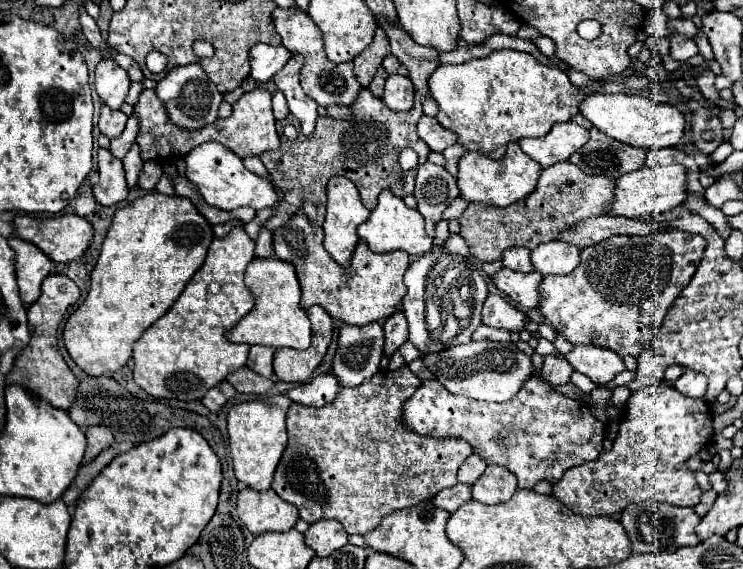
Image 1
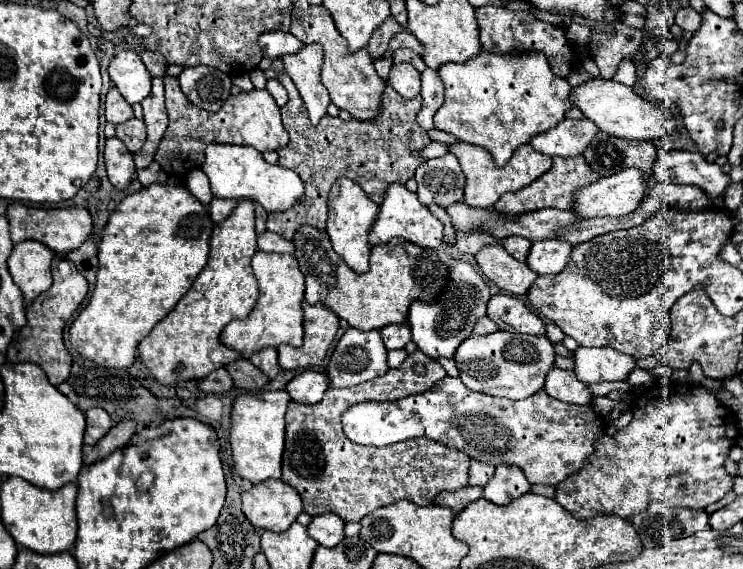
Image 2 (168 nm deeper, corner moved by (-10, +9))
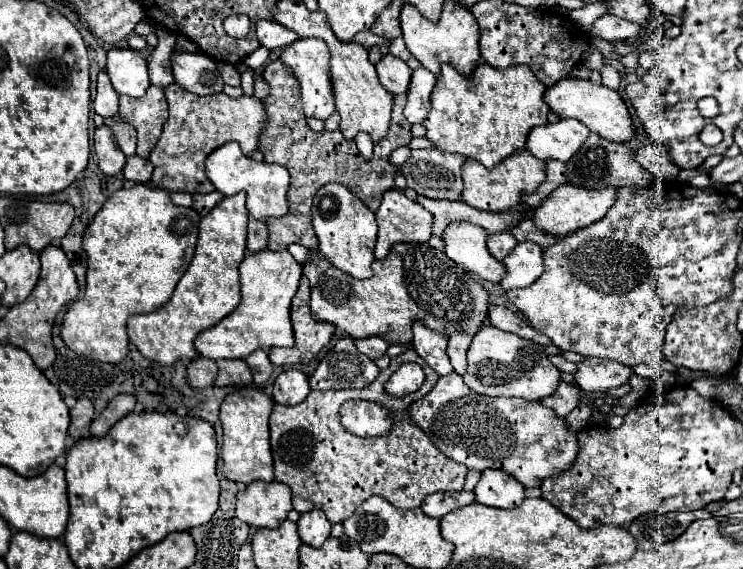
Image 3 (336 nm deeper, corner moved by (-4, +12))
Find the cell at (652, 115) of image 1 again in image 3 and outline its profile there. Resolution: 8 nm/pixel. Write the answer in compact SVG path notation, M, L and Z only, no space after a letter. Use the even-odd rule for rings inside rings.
M566 78L550 86L546 90L544 100L552 108L552 112L556 112L560 118L576 118L582 124L586 124L590 132L596 132L606 140L628 142L634 138L634 124L628 106L624 104L622 96L616 90L610 90L604 84L594 84L590 80L580 80L580 78Z

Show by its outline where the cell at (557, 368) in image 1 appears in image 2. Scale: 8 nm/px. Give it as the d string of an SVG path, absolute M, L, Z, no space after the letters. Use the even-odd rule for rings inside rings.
M552 367L552 371L546 375L544 391L554 399L574 405L590 405L594 399L592 391L576 379L574 371L562 371L558 367Z

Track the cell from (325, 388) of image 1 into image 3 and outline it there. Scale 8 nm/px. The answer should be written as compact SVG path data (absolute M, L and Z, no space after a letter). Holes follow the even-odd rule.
M290 368L290 370L284 370L276 378L272 398L278 404L290 404L290 406L294 406L294 404L300 404L310 394L310 390L312 388L310 388L308 376L302 370Z

